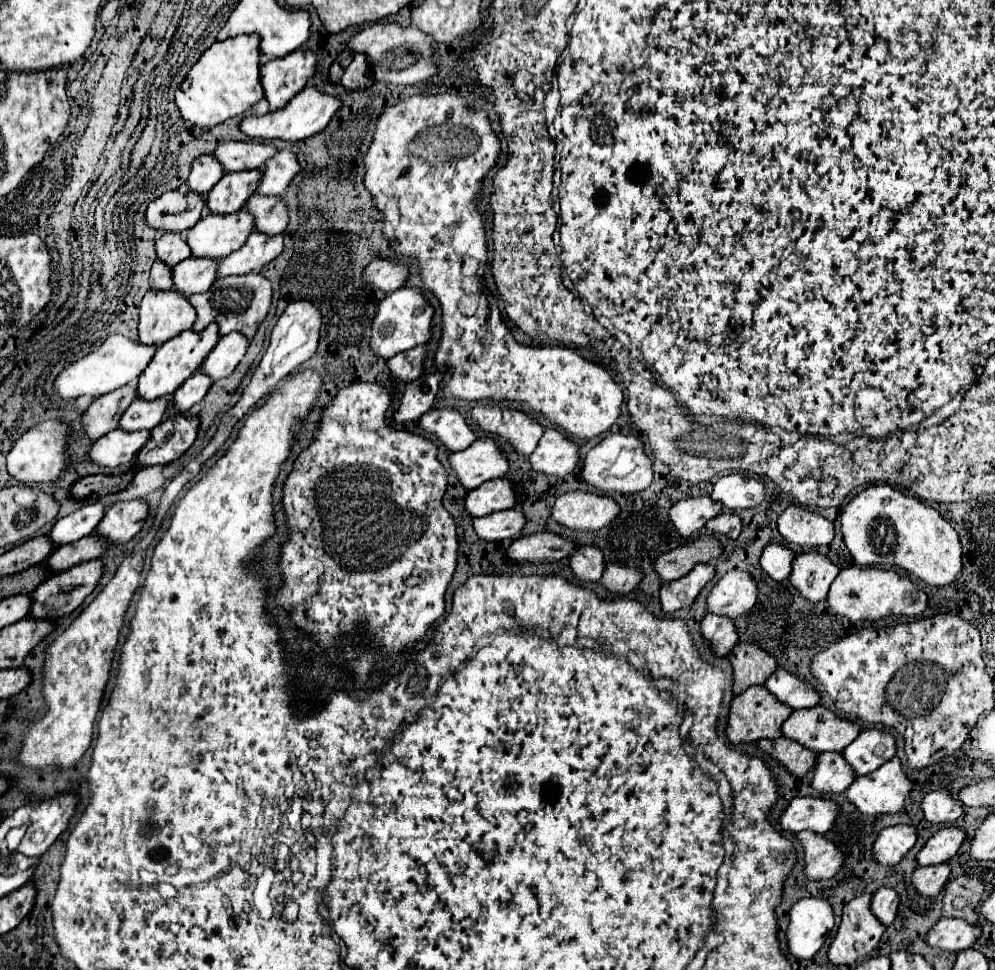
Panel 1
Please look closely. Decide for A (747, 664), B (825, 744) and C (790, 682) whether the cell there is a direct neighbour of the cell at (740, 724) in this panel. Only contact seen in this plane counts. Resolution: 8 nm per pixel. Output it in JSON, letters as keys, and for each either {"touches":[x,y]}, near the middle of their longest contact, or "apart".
{"A":{"touches":[749,687]},"B":{"touches":[783,722]},"C":{"touches":[777,698]}}

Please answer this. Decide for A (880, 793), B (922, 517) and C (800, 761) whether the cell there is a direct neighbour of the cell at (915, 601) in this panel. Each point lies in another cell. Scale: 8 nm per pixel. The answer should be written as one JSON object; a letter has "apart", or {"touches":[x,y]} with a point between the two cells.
{"A":"apart","B":{"touches":[877,566]},"C":"apart"}

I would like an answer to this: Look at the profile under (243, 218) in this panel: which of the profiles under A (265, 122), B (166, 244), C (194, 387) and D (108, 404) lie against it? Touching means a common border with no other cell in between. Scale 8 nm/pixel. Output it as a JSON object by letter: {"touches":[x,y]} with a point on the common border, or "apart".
{"A":"apart","B":{"touches":[188,244]},"C":"apart","D":"apart"}

